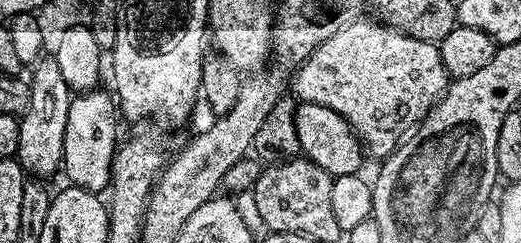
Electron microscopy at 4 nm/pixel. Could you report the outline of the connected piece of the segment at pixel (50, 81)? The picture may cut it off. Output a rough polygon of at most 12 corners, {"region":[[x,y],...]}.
{"region":[[53,58],[28,76],[16,159],[31,177],[62,168],[72,93]]}

